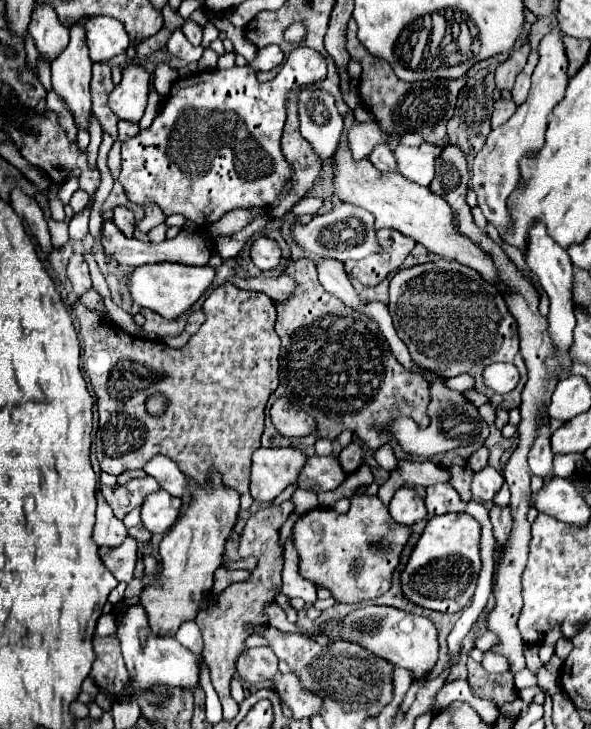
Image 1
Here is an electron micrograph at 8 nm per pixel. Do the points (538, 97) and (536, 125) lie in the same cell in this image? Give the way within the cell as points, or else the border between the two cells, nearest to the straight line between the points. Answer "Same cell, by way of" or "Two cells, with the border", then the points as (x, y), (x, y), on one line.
Same cell, by way of (541, 111)

